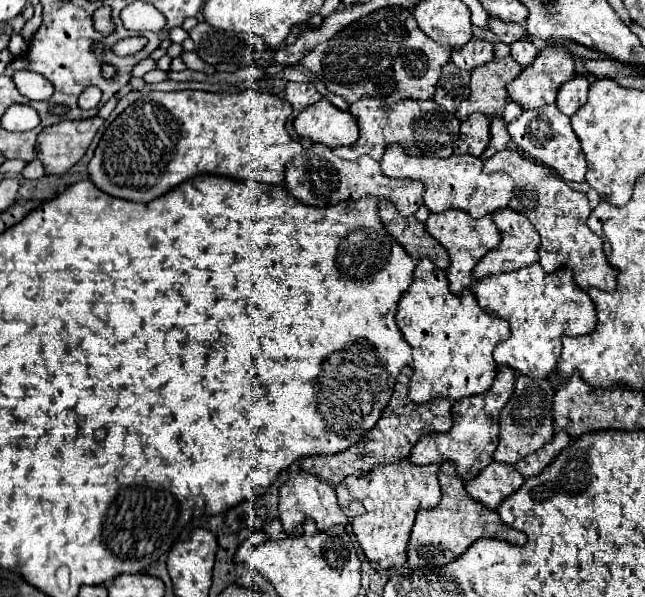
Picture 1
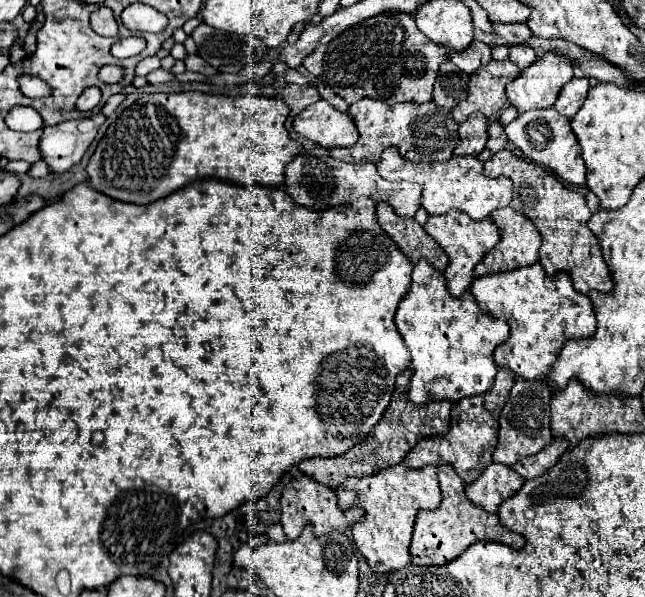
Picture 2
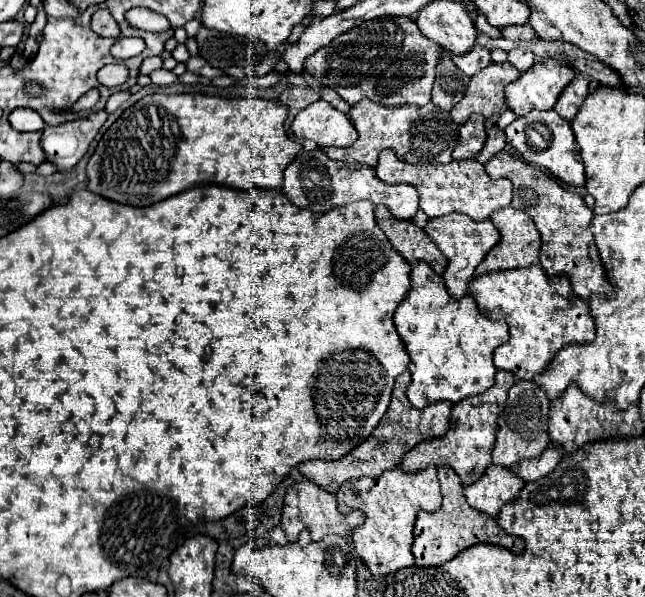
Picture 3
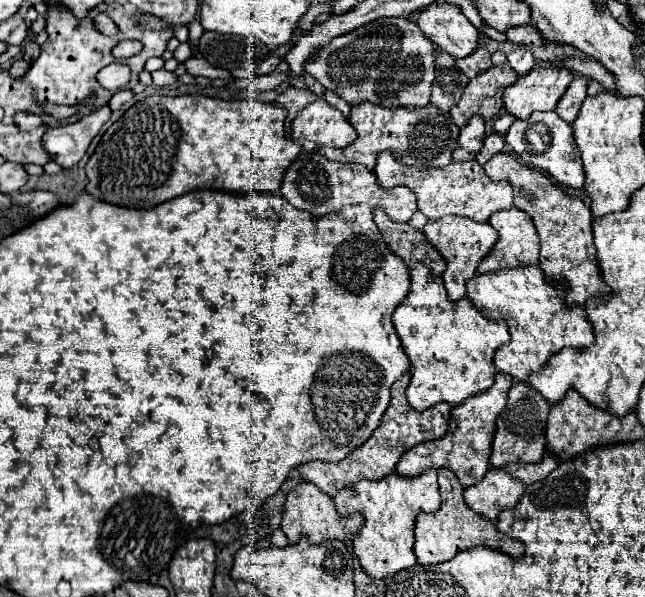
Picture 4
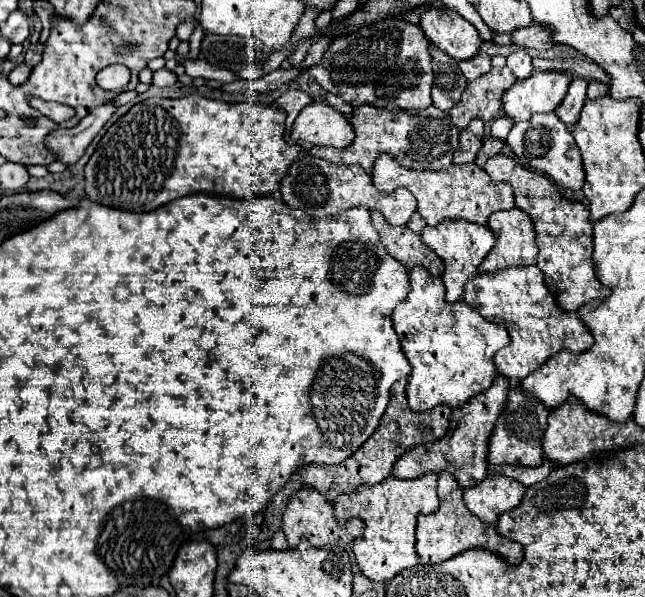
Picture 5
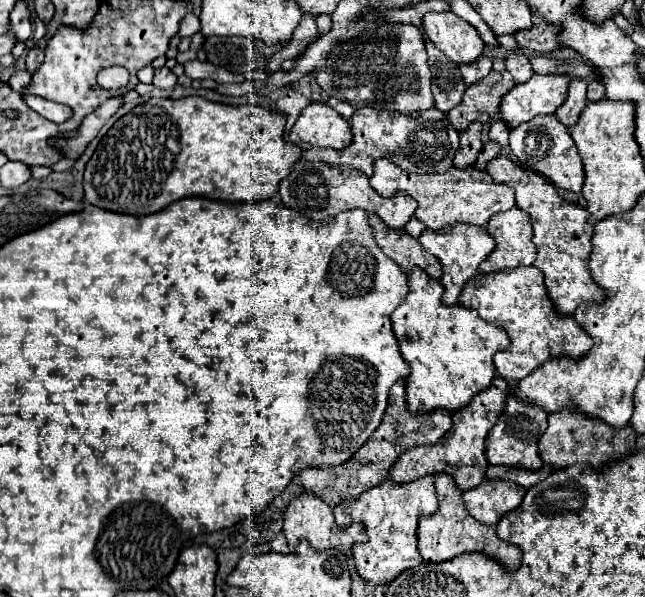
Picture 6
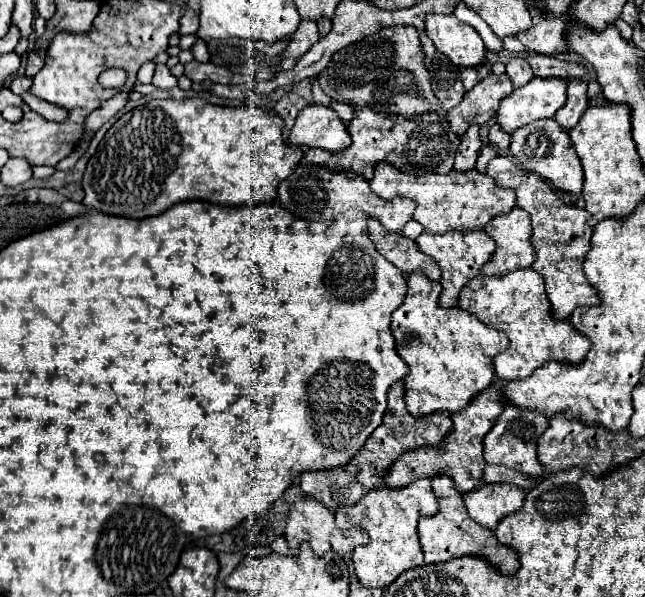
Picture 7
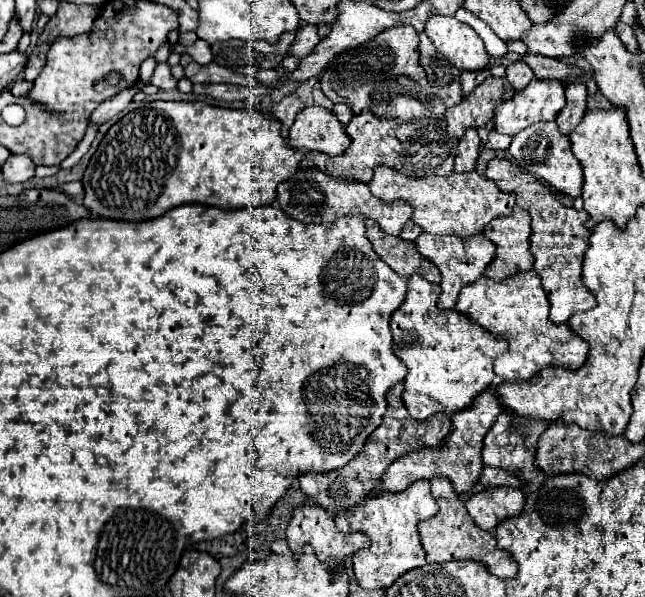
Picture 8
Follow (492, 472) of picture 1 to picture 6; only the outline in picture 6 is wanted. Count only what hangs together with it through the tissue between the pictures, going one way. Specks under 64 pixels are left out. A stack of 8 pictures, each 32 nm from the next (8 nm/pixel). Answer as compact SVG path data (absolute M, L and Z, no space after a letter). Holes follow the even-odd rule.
M488 482L464 492L464 504L472 518L486 526L496 526L502 516L522 504L526 490L514 482Z

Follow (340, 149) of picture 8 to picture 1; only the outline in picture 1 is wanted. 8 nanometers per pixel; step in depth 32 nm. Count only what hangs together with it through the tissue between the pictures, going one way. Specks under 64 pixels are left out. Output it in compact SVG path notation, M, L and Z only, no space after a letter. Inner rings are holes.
M326 98L302 110L294 120L294 130L312 142L336 148L336 146L352 146L358 140L356 118L348 112L338 110Z

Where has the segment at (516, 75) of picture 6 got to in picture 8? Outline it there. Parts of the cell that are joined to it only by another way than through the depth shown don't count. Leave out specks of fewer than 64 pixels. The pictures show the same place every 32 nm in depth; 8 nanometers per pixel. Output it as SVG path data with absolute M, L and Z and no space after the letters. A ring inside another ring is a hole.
M516 60L516 62L512 62L508 68L506 68L506 80L512 84L512 90L524 90L528 84L530 84L530 80L534 78L534 74L532 74L532 70L524 64L524 62L520 62L520 60Z

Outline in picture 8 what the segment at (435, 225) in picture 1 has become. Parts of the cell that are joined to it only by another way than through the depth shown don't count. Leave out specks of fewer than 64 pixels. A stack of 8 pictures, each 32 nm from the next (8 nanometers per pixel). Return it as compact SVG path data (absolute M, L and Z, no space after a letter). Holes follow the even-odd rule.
M422 232L416 238L416 250L424 258L434 262L436 268L440 270L442 294L440 294L440 298L436 302L436 306L440 310L452 310L456 306L456 298L458 298L460 290L464 286L472 284L474 280L478 280L480 276L484 276L484 270L494 260L494 246L482 234L478 234L476 238L468 238L468 242L464 242L462 238L456 238L456 236L434 236L434 234L424 234Z

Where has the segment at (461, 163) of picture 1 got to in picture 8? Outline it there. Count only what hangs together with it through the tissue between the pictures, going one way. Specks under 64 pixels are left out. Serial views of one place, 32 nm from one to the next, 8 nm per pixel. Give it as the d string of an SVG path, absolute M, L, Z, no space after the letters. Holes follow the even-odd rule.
M376 168L374 178L368 182L368 188L372 196L382 202L408 202L414 208L412 222L428 234L456 234L458 238L470 238L474 234L480 234L490 220L508 216L514 208L514 194L502 192L492 180L476 172L452 172L448 178L404 178L394 170Z

